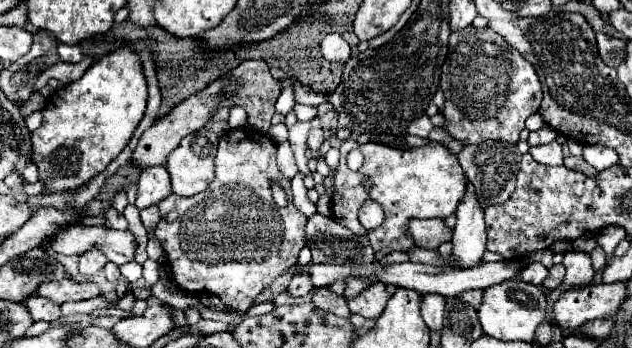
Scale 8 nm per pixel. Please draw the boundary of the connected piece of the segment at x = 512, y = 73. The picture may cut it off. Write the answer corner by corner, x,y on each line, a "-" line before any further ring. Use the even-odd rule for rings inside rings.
467,26
449,38
449,58
441,72
441,90
445,94
443,128
463,146
481,144
485,140
519,142
525,120
541,106
543,90
535,68
503,38
489,28

